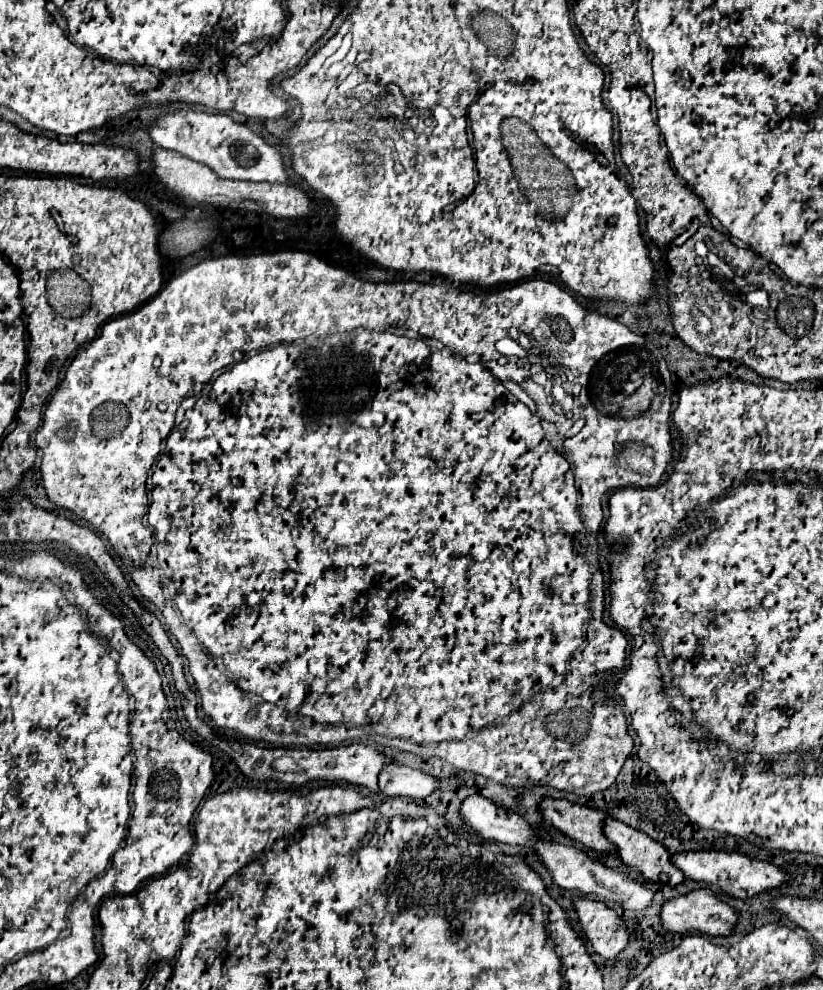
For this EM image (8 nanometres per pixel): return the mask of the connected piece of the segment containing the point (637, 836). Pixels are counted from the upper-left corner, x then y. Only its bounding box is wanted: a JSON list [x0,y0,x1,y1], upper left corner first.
[604,816,684,886]

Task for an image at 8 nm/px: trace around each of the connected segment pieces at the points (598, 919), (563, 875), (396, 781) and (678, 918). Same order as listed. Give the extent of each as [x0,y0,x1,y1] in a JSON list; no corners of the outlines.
[[572,898,628,958],[534,840,654,910],[378,764,438,798],[660,888,738,936]]

